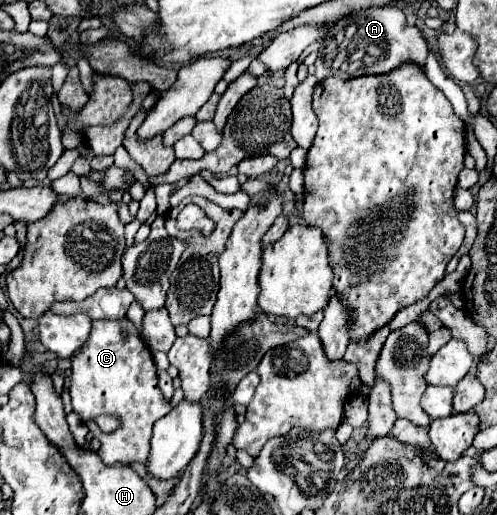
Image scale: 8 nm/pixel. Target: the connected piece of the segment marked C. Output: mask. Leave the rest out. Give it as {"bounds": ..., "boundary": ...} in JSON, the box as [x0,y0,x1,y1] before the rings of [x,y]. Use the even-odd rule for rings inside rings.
{"bounds":[71,321,171,465],"boundary":[[[93,321],[89,341],[71,357],[71,403],[73,411],[89,423],[89,431],[101,441],[99,457],[103,463],[113,465],[117,461],[129,465],[131,461],[147,463],[149,439],[153,425],[159,417],[171,411],[169,401],[161,395],[157,367],[145,339],[139,329],[129,321]],[[127,329],[127,339],[121,335]],[[97,415],[113,415],[121,425],[113,433],[103,433],[93,419]]]}

